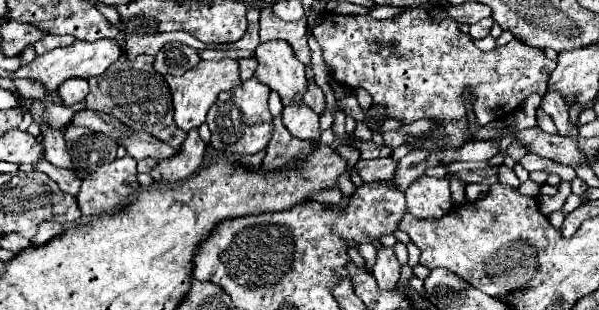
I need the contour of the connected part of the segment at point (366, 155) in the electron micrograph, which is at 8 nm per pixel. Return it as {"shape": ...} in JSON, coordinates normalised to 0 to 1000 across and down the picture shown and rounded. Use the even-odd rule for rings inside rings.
{"shape":[[[579,435],[579,461],[573,448],[559,448],[559,474],[566,468],[579,468],[586,481],[596,481],[603,494],[603,513],[623,513],[623,506],[649,506],[653,500],[653,474],[646,474],[643,461],[639,468],[629,468],[623,455],[606,455],[606,448],[596,448],[593,435]]]}

